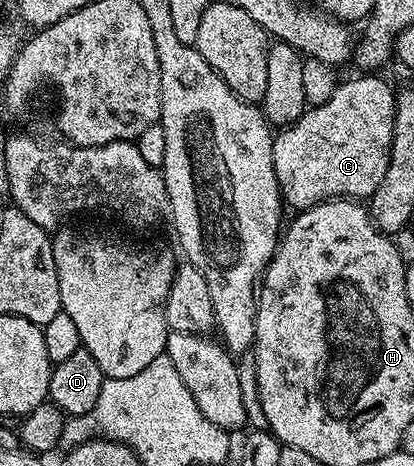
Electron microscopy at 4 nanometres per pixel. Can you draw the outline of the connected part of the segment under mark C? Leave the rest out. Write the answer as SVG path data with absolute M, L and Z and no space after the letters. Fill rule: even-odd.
M358 74L362 76L358 76L355 80L346 80L337 85L334 89L334 93L332 94L332 98L328 98L328 102L324 102L323 104L315 104L313 106L307 107L306 113L301 116L296 122L292 122L286 128L281 129L274 137L274 149L272 150L272 158L274 159L274 169L276 170L276 182L278 183L278 189L282 192L283 201L287 205L290 204L294 207L294 210L301 210L304 208L311 208L312 206L316 206L317 204L323 204L326 200L337 200L339 198L368 198L372 195L372 193L376 190L376 186L380 186L380 181L384 179L384 170L388 170L388 162L390 161L390 143L392 142L392 126L394 125L394 98L396 95L395 89L392 87L389 88L388 85L385 84L384 81L381 80L381 75L378 74Z

